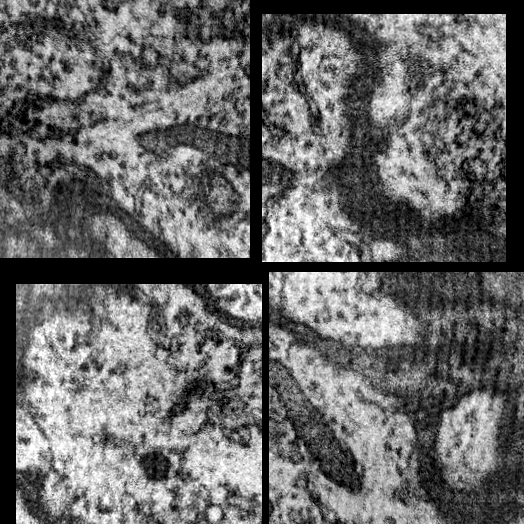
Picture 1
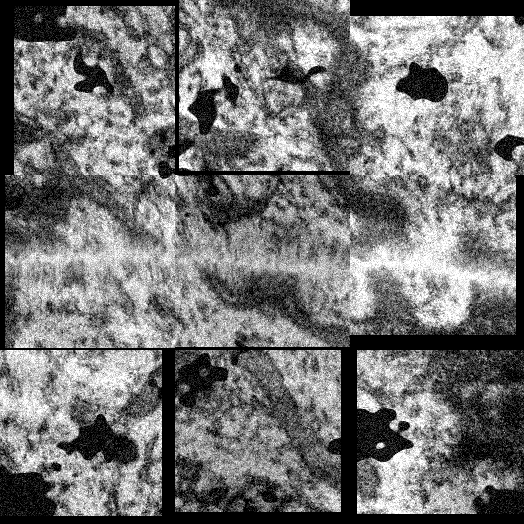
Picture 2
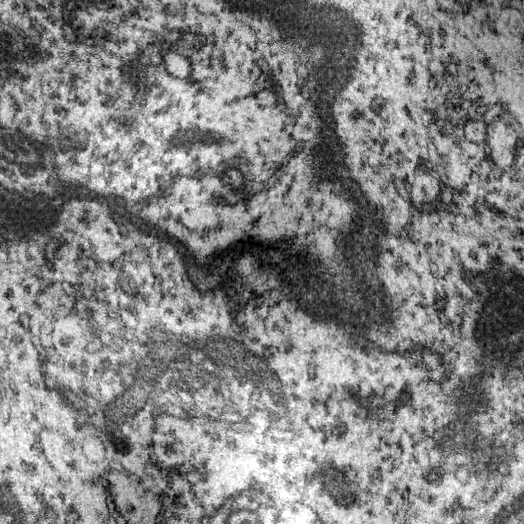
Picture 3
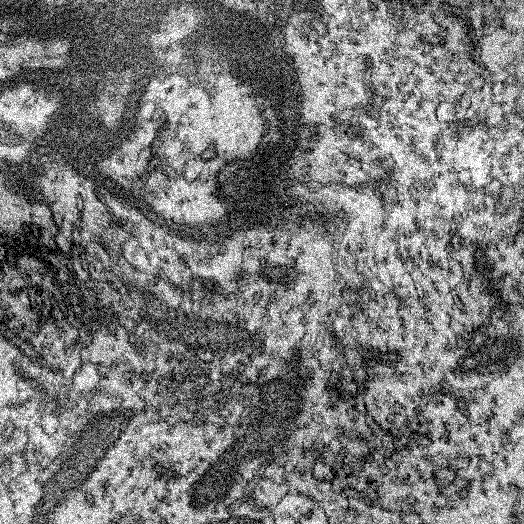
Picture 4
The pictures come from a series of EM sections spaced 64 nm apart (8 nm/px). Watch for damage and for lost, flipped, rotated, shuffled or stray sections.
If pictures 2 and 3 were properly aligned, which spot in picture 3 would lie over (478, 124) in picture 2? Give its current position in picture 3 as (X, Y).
(474, 102)

